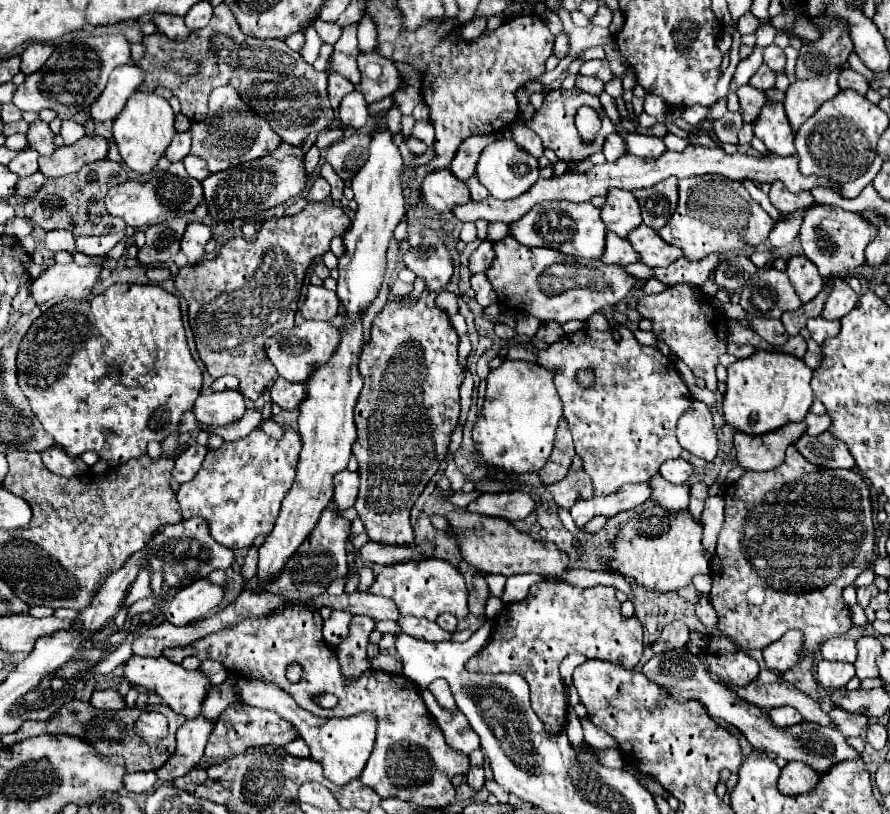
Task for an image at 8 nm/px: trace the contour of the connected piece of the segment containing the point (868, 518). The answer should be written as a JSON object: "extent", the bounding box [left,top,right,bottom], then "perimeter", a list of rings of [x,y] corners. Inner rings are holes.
{"extent":[710,445,874,655],"perimeter":[[[794,445],[786,451],[786,459],[778,469],[772,471],[748,471],[738,479],[736,483],[728,485],[724,491],[724,501],[726,501],[726,515],[724,515],[724,525],[722,531],[718,533],[718,543],[716,543],[716,553],[710,559],[710,575],[712,575],[712,591],[710,591],[710,603],[714,605],[718,613],[718,625],[716,629],[730,637],[740,649],[764,649],[770,643],[778,641],[786,631],[790,629],[802,629],[806,637],[806,649],[804,655],[812,653],[814,647],[822,645],[830,637],[844,635],[850,627],[850,607],[842,599],[842,589],[852,585],[856,577],[868,569],[874,561],[874,521],[872,521],[872,499],[870,499],[870,489],[864,481],[864,477],[856,469],[824,469],[818,465],[812,465],[806,461]],[[758,589],[758,599],[752,599],[752,591]]]}

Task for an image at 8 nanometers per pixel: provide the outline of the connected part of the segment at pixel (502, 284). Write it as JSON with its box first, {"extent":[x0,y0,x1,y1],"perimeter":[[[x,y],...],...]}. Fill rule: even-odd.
{"extent":[484,235,636,325],"perimeter":[[[510,235],[492,243],[492,247],[494,261],[484,273],[498,295],[498,303],[504,307],[524,309],[544,323],[556,321],[564,325],[570,319],[586,321],[598,309],[620,303],[636,283],[636,279],[620,265],[606,265],[600,259],[588,261],[548,247],[526,249]]]}

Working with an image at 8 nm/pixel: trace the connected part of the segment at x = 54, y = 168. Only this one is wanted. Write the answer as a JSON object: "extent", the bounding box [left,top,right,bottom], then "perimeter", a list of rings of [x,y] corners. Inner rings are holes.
{"extent":[40,135,108,177],"perimeter":[[[86,135],[78,139],[74,145],[58,147],[52,155],[40,157],[40,171],[50,177],[64,177],[68,173],[76,173],[86,163],[104,159],[108,153],[108,141],[98,135]]]}

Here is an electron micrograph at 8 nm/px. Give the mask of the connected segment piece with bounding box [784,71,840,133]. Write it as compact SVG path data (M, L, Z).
M834 71L830 75L818 75L814 79L806 79L806 81L798 79L790 83L790 87L786 89L784 107L794 133L808 117L812 117L820 109L822 103L826 103L840 91L838 75L840 71Z

